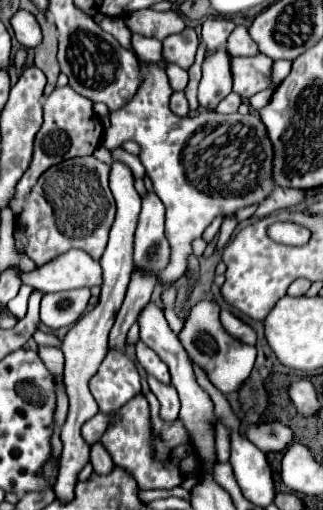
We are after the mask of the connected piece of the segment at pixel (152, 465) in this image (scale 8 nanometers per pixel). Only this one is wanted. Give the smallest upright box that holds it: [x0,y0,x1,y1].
[99,395,183,489]

